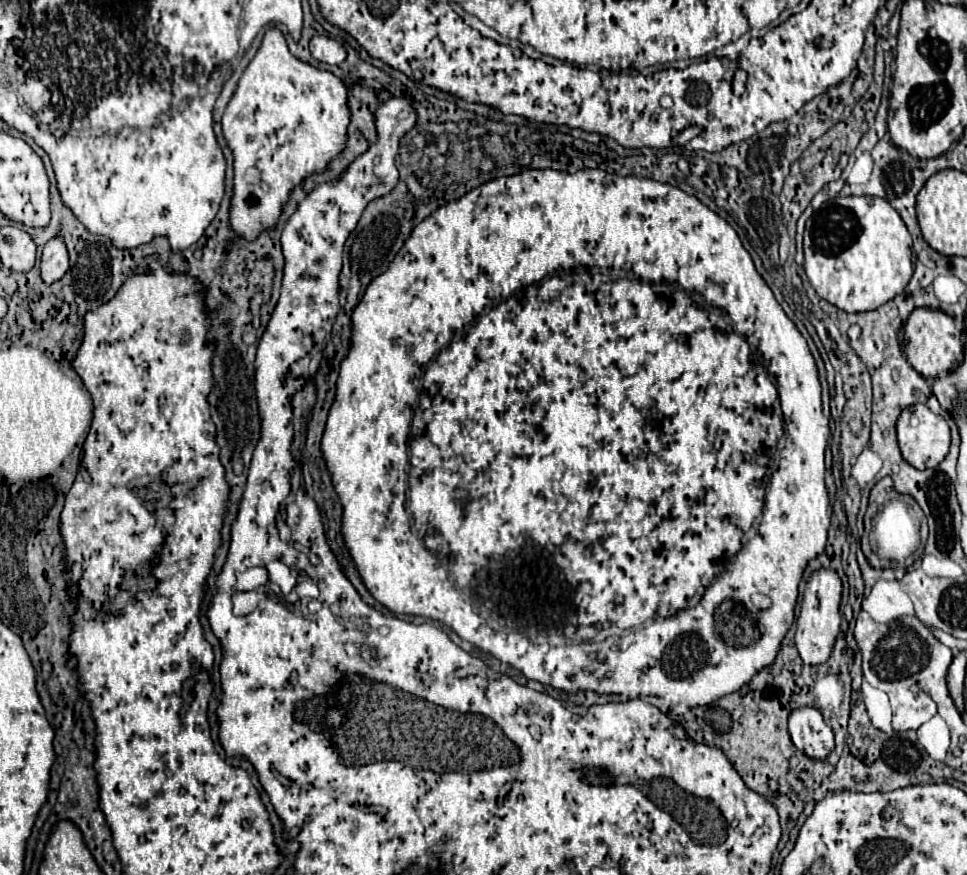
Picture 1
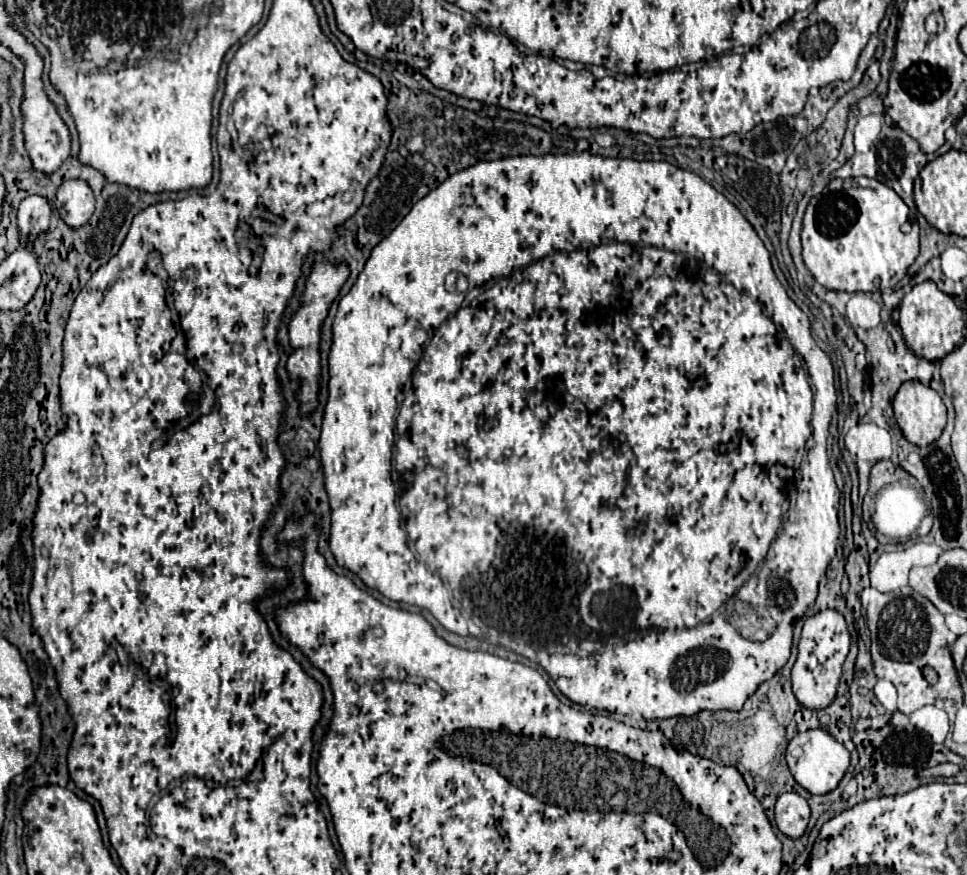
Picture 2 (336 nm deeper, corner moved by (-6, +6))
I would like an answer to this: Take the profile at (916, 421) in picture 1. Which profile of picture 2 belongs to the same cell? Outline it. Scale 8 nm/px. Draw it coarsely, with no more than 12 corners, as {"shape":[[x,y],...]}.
{"shape":[[906,381],[892,405],[904,437],[926,447],[946,427],[932,387]]}

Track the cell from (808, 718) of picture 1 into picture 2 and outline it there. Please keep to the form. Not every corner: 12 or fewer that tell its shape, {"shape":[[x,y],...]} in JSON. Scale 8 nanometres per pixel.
{"shape":[[826,729],[800,731],[786,751],[794,779],[828,793],[850,751]]}

